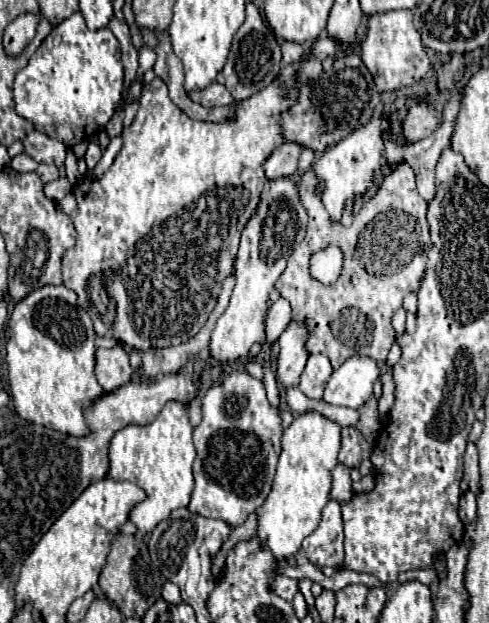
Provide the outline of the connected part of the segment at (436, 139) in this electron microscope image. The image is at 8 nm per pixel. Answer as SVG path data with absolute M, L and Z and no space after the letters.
M457 91L457 93L447 101L447 105L445 105L445 109L443 109L443 121L441 121L441 125L439 125L439 129L437 129L433 135L429 135L427 139L421 139L421 141L415 143L415 145L403 145L400 147L394 141L387 138L384 145L387 164L382 168L383 177L390 173L391 164L399 162L400 160L407 161L407 163L413 167L415 175L417 175L417 189L419 189L419 195L429 203L429 199L433 199L435 189L437 189L437 179L435 179L437 159L441 157L441 151L443 151L445 147L449 147L451 133L453 133L453 121L455 121L457 111L459 111L459 101L461 101L461 91Z

